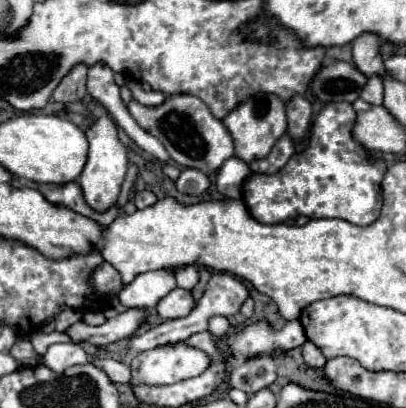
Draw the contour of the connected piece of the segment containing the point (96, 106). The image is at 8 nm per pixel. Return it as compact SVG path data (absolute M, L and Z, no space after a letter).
M90 103L88 111L94 121L86 129L86 139L88 139L90 149L88 149L88 161L78 177L78 183L84 189L84 197L86 197L88 205L96 211L106 211L118 199L120 185L122 185L122 181L126 177L126 169L128 169L128 153L126 153L124 143L118 137L118 127L116 127L114 119L108 115L106 107L100 103Z

